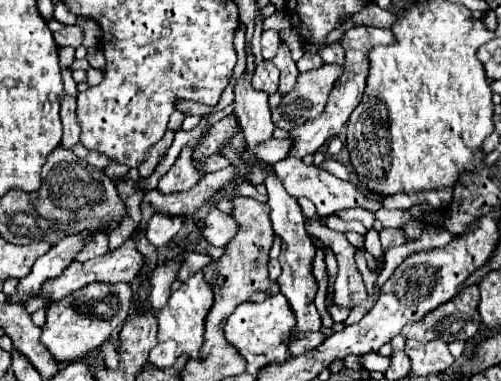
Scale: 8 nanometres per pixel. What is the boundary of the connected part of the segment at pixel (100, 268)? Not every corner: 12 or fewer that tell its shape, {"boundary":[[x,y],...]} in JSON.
{"boundary":[[134,239],[94,261],[72,261],[34,297],[50,307],[88,283],[130,283],[144,257]]}

